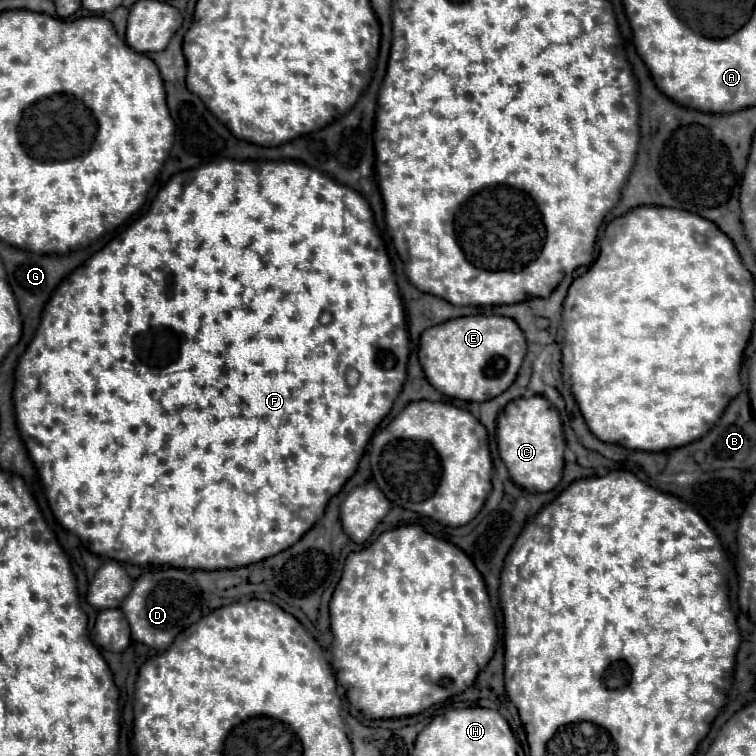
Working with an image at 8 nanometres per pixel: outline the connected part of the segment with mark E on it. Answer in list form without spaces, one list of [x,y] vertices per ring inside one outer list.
[[[471,315],[449,319],[421,335],[419,361],[429,383],[443,395],[463,401],[487,401],[503,393],[517,377],[527,353],[519,325],[509,317]]]

